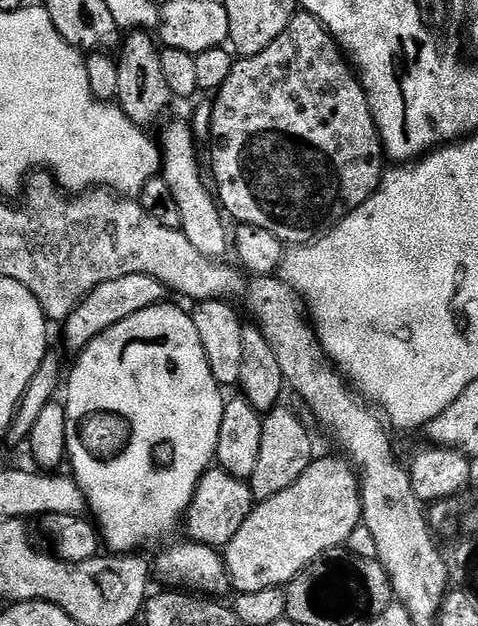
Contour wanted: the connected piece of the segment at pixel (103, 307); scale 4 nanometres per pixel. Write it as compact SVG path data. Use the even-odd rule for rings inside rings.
M122 275L122 279L110 279L94 287L94 291L90 291L90 295L86 295L86 299L82 299L82 303L78 303L78 307L74 307L74 311L62 323L65 347L72 355L78 355L90 342L98 339L102 331L114 327L114 323L122 323L122 319L130 319L130 315L146 311L146 307L165 304L164 296L164 284L150 275Z

